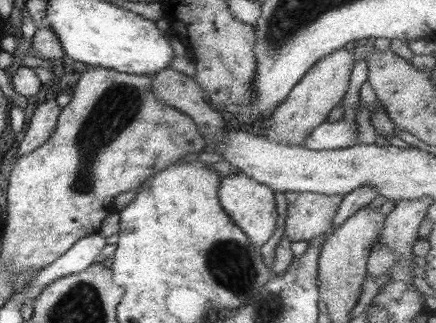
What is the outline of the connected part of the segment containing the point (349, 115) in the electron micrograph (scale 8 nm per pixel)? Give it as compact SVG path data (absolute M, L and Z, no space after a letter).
M364 59L355 62L348 90L342 99L343 119L332 123L326 121L313 128L303 138L304 147L310 150L334 150L348 148L360 142L357 137L355 116L360 101L360 88L368 80L368 67L368 63Z

